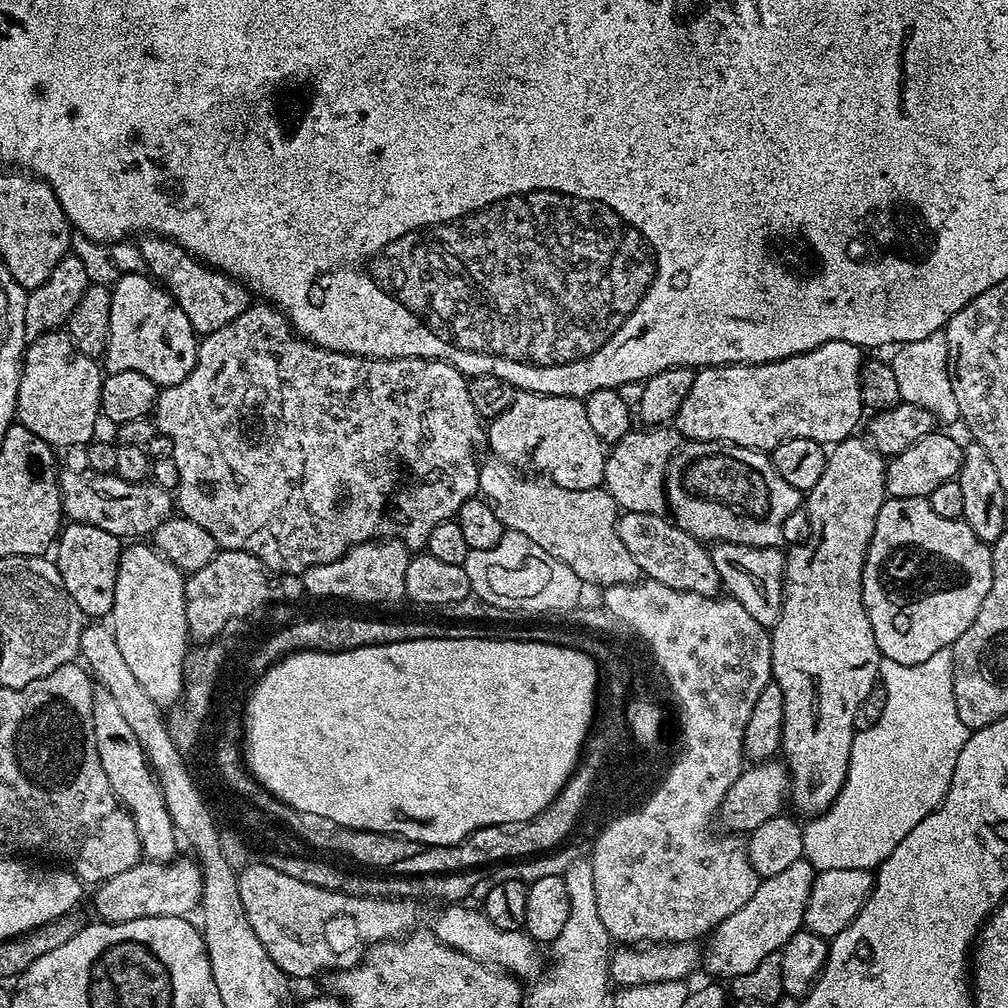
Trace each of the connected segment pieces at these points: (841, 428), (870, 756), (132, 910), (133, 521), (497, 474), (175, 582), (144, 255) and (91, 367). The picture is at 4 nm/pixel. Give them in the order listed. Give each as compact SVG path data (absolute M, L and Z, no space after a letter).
M831 340L809 352L797 352L785 360L772 360L768 364L725 364L702 368L696 372L694 386L690 386L678 410L674 427L685 441L715 440L754 448L765 454L790 438L810 438L831 446L857 431L860 412L865 411L860 401L861 367L862 350L857 344Z
M949 649L938 650L938 654L926 658L926 662L918 662L918 666L902 666L902 662L890 662L881 659L878 680L886 690L886 710L882 710L882 718L878 718L878 722L870 730L857 732L853 736L852 749L850 750L850 766L846 774L846 782L842 786L838 798L824 812L811 817L807 821L808 824L803 825L803 859L809 860L817 872L858 870L859 868L875 870L879 868L880 863L886 858L890 858L890 854L894 854L894 846L898 846L898 842L902 842L902 838L906 838L906 834L910 834L910 830L914 830L914 826L918 826L918 822L922 822L922 818L926 818L939 808L944 796L948 793L950 782L954 778L954 766L958 766L958 754L962 754L962 746L966 746L970 735L970 729L962 722L962 718L958 718L958 706L954 694L954 674L952 673L952 653Z
M173 858L167 862L141 862L114 878L105 880L95 889L96 912L105 924L130 922L134 918L183 916L196 912L202 898L204 873L195 859Z
M83 471L59 473L60 506L69 521L98 526L98 530L106 530L121 538L148 538L173 515L173 493L159 488L155 482L124 480L110 472Z
M488 458L480 464L479 495L498 514L507 531L526 534L530 542L538 542L546 554L554 554L558 562L566 562L585 585L600 584L601 589L606 589L641 579L638 562L630 558L630 550L618 538L614 498L603 487L566 490L547 478L529 478L502 460Z
M132 542L120 553L118 582L110 627L122 659L154 702L167 706L184 694L184 660L190 651L190 633L184 601L185 573L148 542Z
M145 235L138 247L138 256L145 264L153 280L168 289L168 293L182 306L182 314L190 318L190 326L201 337L210 335L214 330L222 330L238 314L250 306L250 293L240 281L228 276L219 268L212 268L203 260L190 255L181 244L176 244L166 236Z
M67 331L43 332L35 337L24 350L15 419L53 449L87 445L97 435L96 419L102 416L100 391L104 376L96 364L93 357L78 350Z

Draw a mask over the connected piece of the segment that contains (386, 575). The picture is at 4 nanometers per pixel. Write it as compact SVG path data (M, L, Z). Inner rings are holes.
M377 538L351 548L342 558L318 566L310 566L302 573L305 593L316 596L337 596L340 600L353 600L356 604L392 604L405 599L406 566L409 549L399 540Z

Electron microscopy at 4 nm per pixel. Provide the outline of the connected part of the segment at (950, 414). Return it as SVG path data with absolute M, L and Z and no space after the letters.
M943 330L918 338L918 342L901 344L890 357L894 370L894 379L898 381L898 394L905 404L922 406L937 421L944 424L957 423L960 420L958 398L954 398L952 373L948 371L948 343Z

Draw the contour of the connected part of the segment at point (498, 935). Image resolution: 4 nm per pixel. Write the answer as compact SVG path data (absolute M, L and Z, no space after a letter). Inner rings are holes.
M450 904L441 907L437 911L441 912L437 914L436 921L430 924L431 931L436 933L442 943L457 948L459 952L473 956L484 964L493 965L524 982L527 982L531 976L539 977L541 975L541 949L527 932L502 930L498 926L494 926L494 922L490 922L490 918L486 918L483 911L476 909L475 912L474 909L463 908L460 904Z

